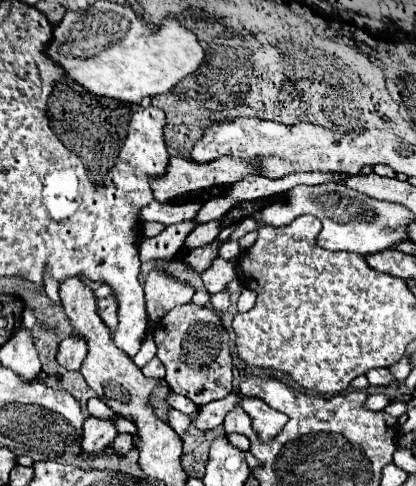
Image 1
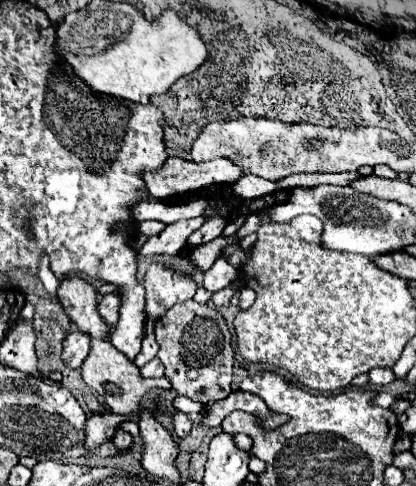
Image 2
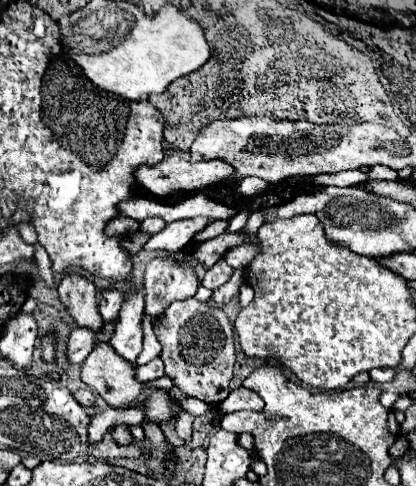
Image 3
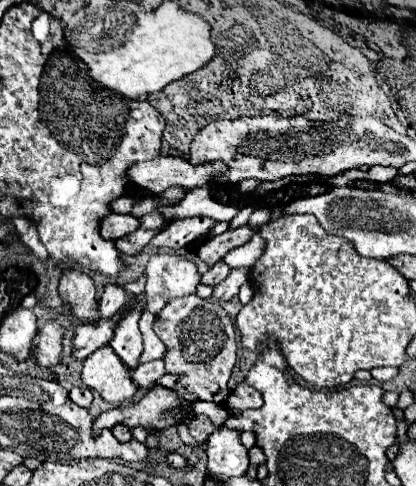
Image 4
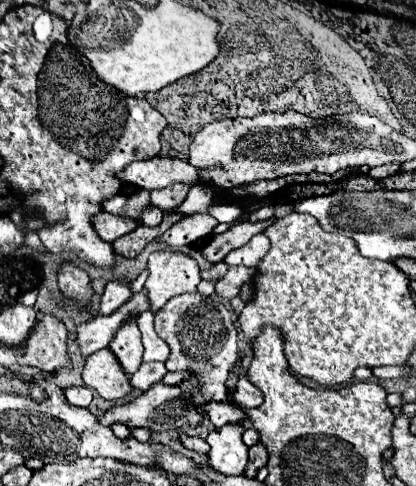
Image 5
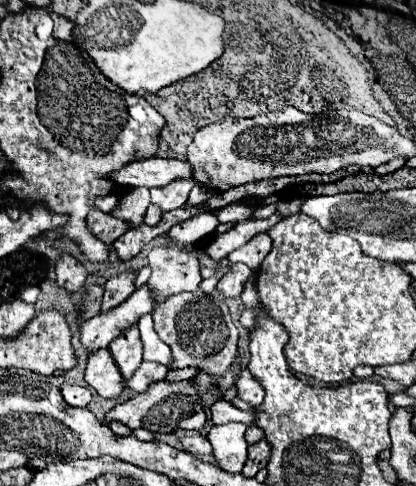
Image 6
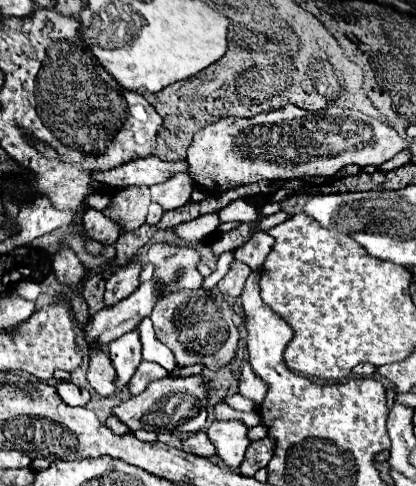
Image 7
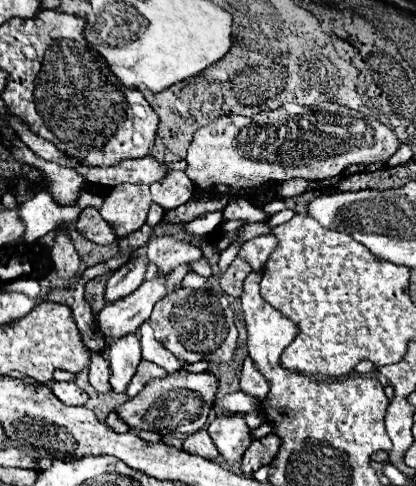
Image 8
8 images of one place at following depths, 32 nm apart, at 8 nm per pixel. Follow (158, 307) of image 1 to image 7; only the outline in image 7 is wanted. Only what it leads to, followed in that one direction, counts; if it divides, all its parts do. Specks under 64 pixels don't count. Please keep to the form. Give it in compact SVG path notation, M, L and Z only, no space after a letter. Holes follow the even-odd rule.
M156 242L148 248L148 260L156 268L152 280L164 286L164 294L170 294L174 290L202 288L204 278L200 276L200 272L196 272L200 254L194 248L168 244L168 242ZM180 268L184 268L184 274L176 276Z

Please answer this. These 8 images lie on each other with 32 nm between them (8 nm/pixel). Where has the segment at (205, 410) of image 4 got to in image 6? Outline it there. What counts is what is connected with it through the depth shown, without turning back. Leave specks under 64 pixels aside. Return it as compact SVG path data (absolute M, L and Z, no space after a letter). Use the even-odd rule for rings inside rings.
M218 400L214 406L212 406L212 422L214 424L226 424L226 422L232 422L232 420L238 420L246 426L250 426L250 420L252 420L252 412L242 412L238 408L234 408L230 402L226 400Z

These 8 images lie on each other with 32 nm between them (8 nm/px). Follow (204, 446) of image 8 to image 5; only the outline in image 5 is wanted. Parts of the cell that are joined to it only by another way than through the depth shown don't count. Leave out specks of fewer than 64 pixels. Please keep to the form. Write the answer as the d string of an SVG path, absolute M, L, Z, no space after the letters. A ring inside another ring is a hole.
M182 434L180 436L180 442L184 444L184 448L194 450L194 452L200 452L200 454L208 454L208 450L210 450L208 442L202 440L202 438L198 438L198 436L186 436L186 434Z

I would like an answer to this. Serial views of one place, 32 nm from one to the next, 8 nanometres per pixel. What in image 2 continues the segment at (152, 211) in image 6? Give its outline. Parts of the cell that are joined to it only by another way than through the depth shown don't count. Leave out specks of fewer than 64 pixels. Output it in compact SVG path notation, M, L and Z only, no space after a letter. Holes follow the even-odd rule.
M147 220L139 223L138 230L146 234L146 236L151 237L162 232L165 227L166 225L160 221Z

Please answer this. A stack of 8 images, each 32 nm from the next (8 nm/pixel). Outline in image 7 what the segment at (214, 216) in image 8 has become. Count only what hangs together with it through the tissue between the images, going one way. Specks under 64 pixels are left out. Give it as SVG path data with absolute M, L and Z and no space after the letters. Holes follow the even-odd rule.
M212 212L212 214L204 214L204 216L198 216L190 222L176 226L176 232L178 232L180 238L194 242L194 240L202 240L202 238L210 236L212 232L216 232L218 224L220 224L220 218L218 218L216 212Z

